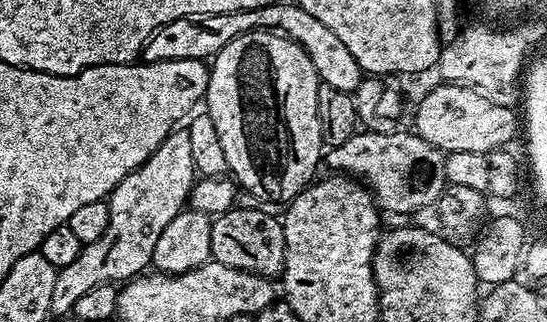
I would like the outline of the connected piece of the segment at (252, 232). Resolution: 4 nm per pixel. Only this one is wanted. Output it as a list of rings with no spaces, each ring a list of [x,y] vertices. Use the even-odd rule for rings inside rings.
[[[241,205],[225,211],[212,222],[210,254],[213,262],[223,263],[232,269],[267,277],[281,276],[286,246],[284,245],[284,229],[279,216],[269,215],[266,211],[257,211],[254,207],[241,207]]]

